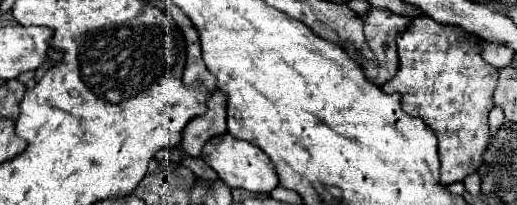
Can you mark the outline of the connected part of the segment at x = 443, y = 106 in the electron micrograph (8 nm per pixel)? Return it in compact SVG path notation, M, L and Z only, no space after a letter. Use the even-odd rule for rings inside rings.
M418 16L412 20L410 28L396 38L398 42L398 58L400 66L392 80L388 80L382 92L392 94L398 92L404 98L404 112L410 116L418 116L430 126L438 138L438 152L440 152L440 184L448 186L452 182L462 182L468 174L474 174L482 164L484 150L488 146L488 112L494 106L492 92L498 80L498 68L486 64L476 48L476 40L468 40L468 32L456 26L442 26L428 16Z

